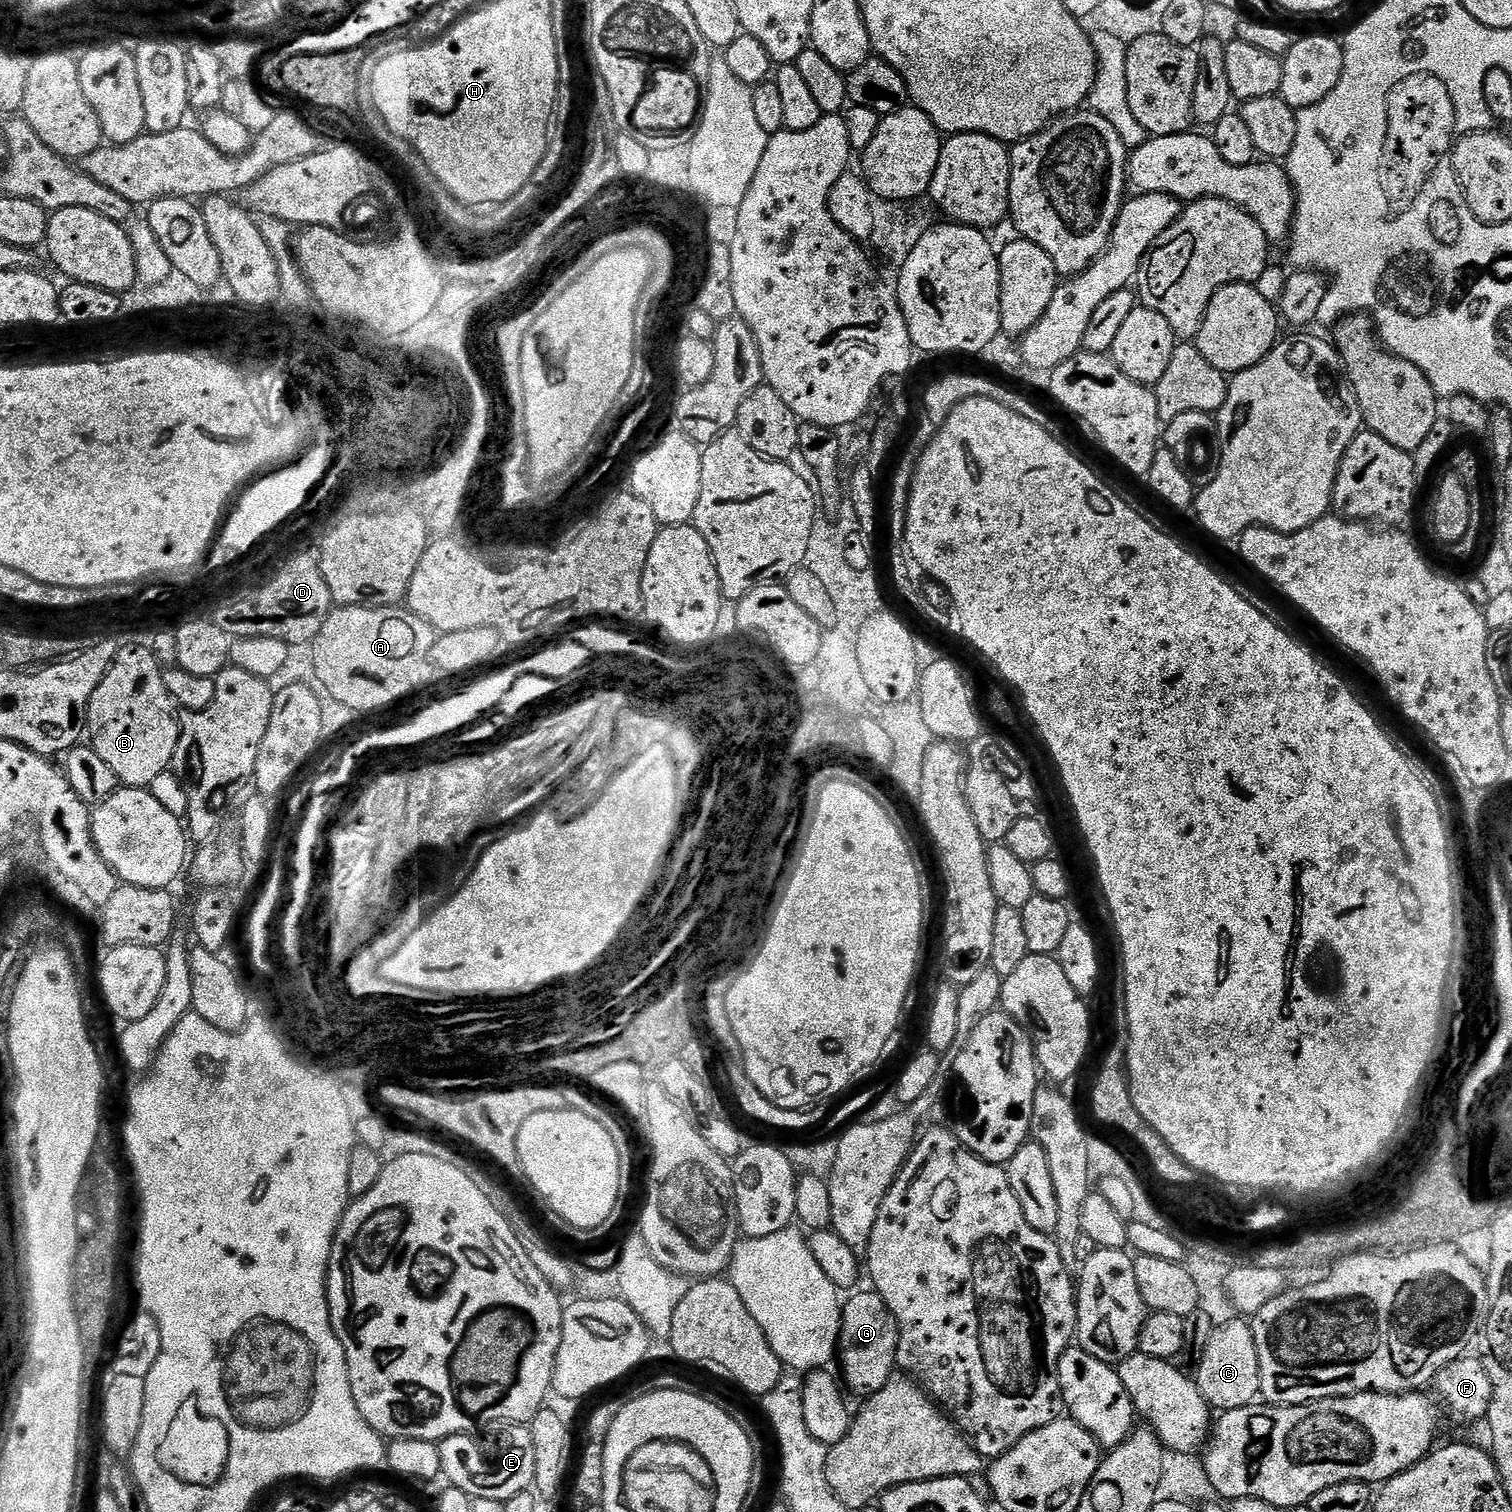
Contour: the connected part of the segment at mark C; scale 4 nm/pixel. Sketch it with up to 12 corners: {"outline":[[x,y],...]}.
{"outline":[[1244,1318],[1212,1332],[1194,1370],[1209,1409],[1257,1403],[1258,1346]]}

